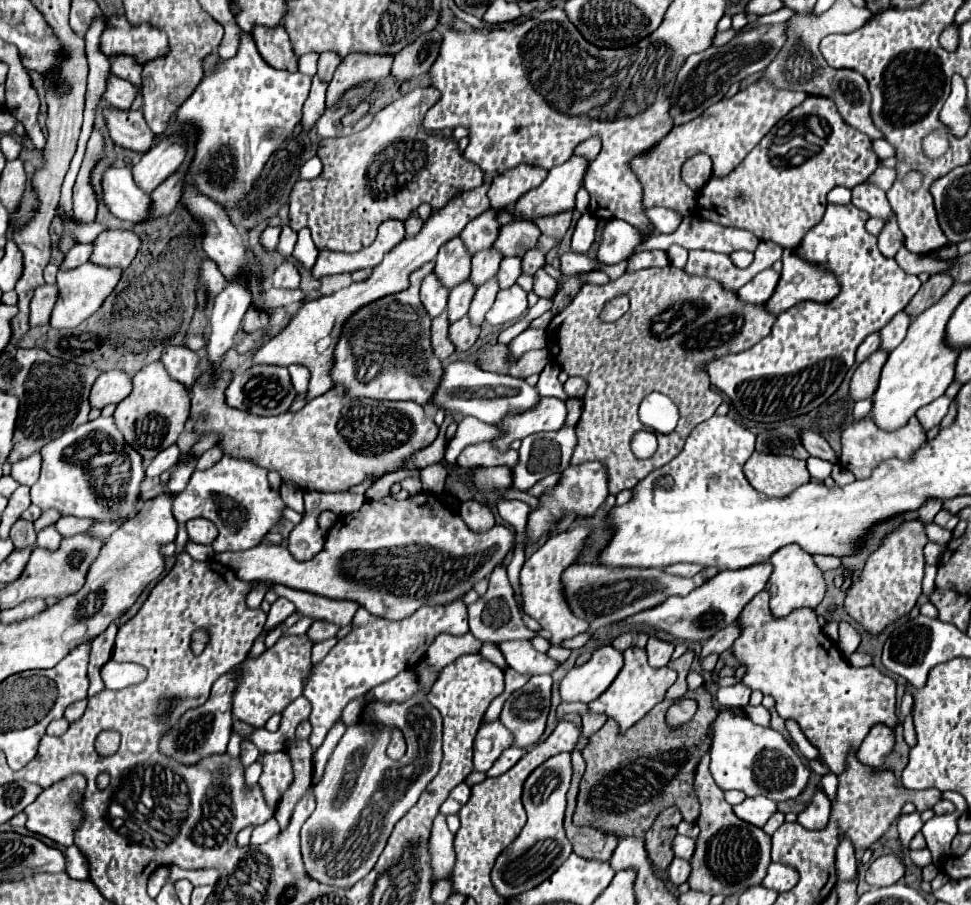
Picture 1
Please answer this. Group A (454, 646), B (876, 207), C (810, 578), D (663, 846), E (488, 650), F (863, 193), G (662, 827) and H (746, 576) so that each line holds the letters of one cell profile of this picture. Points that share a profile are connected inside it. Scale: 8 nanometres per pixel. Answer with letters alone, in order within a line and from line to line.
A
B F
C
D G
E
H

